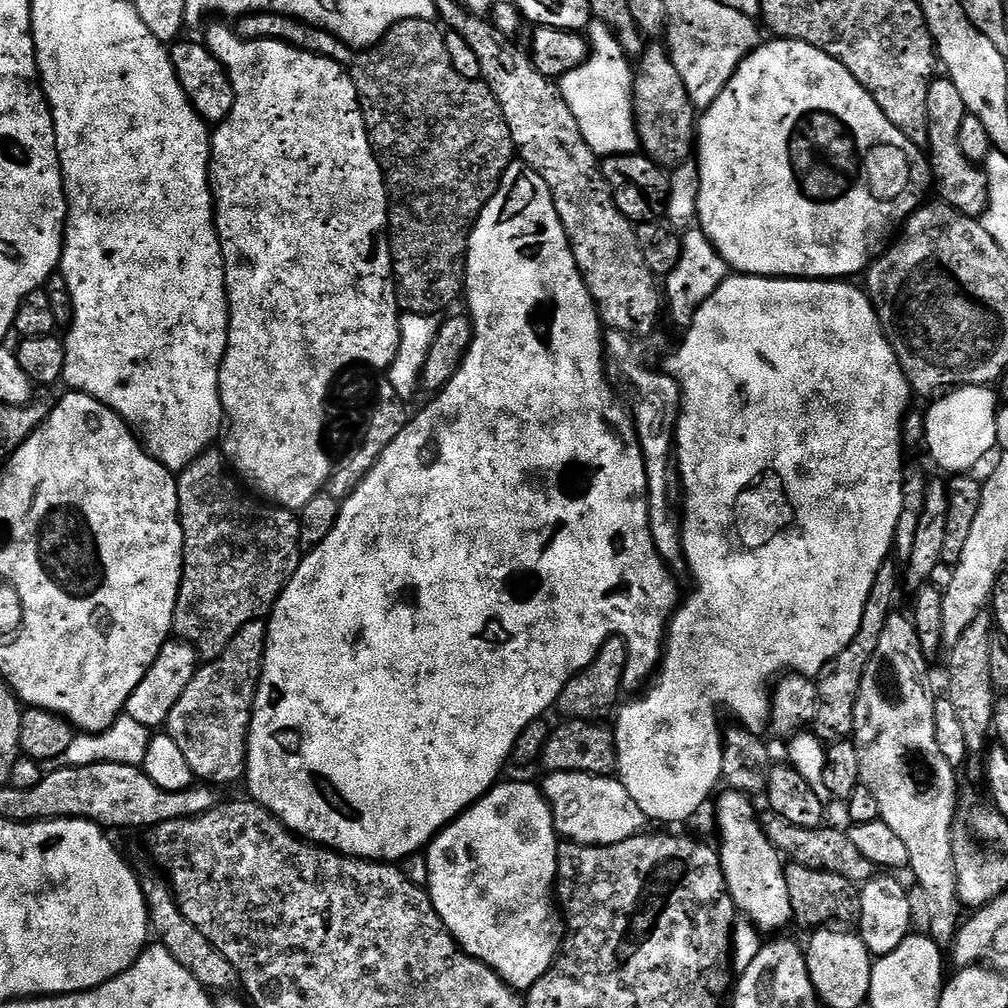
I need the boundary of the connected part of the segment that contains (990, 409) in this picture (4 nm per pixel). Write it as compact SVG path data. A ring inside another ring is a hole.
M972 384L969 388L958 388L941 395L936 405L929 412L926 412L926 444L932 447L932 452L936 455L936 460L945 468L949 474L968 474L973 470L975 464L980 464L988 455L992 448L997 447L996 442L996 414L998 403L993 389L988 386Z

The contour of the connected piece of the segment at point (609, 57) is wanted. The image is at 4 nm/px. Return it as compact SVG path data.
M592 21L586 30L586 38L589 42L588 60L570 70L570 74L560 77L560 93L566 98L566 106L570 106L570 114L578 118L578 130L582 130L586 146L590 146L597 157L631 156L640 148L640 139L632 106L634 72L628 69L630 59L613 31L603 22Z

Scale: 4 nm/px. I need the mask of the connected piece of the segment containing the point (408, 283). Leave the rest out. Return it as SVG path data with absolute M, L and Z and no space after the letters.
M404 20L395 24L391 30L381 38L374 48L366 48L355 53L350 65L352 81L358 94L358 102L362 110L364 125L368 131L368 140L376 151L376 158L380 161L380 169L389 183L389 198L394 202L393 248L395 248L396 267L399 283L396 286L396 300L401 311L406 314L414 313L419 316L435 316L445 313L465 291L464 265L468 260L468 243L474 226L479 222L482 210L490 202L490 198L500 187L500 180L504 171L514 162L516 147L510 138L510 126L506 126L506 118L502 114L502 106L498 106L498 98L488 89L483 80L462 78L454 66L450 66L450 54L446 54L444 41L445 29L439 23L431 20Z

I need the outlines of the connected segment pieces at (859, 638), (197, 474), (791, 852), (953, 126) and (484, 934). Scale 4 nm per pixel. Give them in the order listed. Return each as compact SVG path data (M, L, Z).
M895 559L885 560L874 578L874 586L870 586L870 598L866 598L866 610L862 610L862 622L858 626L858 634L820 671L815 677L818 686L818 714L814 725L815 735L821 741L835 742L847 740L854 733L854 708L858 702L858 692L862 686L862 676L866 674L866 666L870 666L870 658L874 658L874 650L878 650L878 641L882 638L882 630L886 630L888 617L893 615L896 604L896 587L902 584L902 576L896 573L898 564Z
M209 450L194 458L176 481L184 535L184 573L180 579L172 630L179 639L192 645L204 662L218 658L242 626L264 620L271 613L302 559L299 515L290 508L243 500L236 489L237 477L228 476L228 471L230 465L224 459L223 451Z
M773 814L765 815L762 823L764 832L770 838L772 845L793 864L801 864L815 872L838 874L857 886L867 884L872 877L877 875L877 868L867 858L862 858L862 854L858 854L854 842L850 842L847 831L839 832L836 828L828 828L829 826L803 828L788 824L786 818Z
M947 78L933 79L930 94L926 94L926 114L928 115L927 151L930 153L930 176L935 187L936 184L940 187L939 199L954 210L961 212L963 216L983 217L988 208L988 175L984 173L983 167L972 164L970 158L966 158L966 154L962 154L962 145L958 142L958 134L962 130L962 118L968 115L968 107L966 102L962 102L962 94L958 90L958 86L954 86L952 80Z
M497 783L495 788L491 788L481 800L477 800L471 808L468 808L457 820L453 820L443 830L436 835L435 840L428 845L426 855L428 855L428 884L426 891L432 898L434 910L438 910L440 920L450 930L450 934L455 938L461 950L467 956L473 956L478 962L490 966L517 992L527 993L529 988L542 978L552 968L560 954L560 945L564 943L566 925L558 911L557 901L554 899L554 889L556 886L556 850L558 847L558 833L554 826L552 811L548 805L548 799L544 797L543 791L532 784L504 784Z

